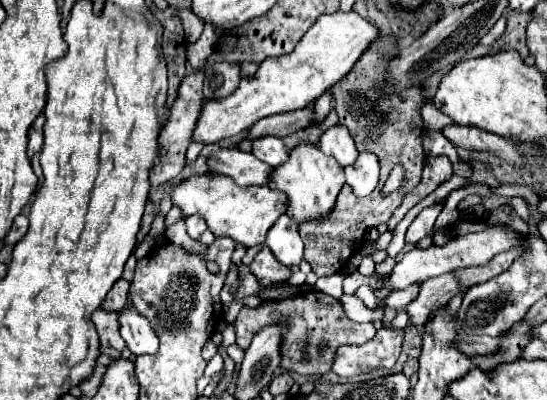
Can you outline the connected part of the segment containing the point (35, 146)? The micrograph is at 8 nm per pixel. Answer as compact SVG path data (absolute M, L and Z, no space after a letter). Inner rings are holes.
M40 113L38 119L30 127L30 133L28 133L28 155L30 157L34 157L40 151L40 147L42 147L42 139L44 139L42 137L42 127L44 127L44 121L46 121L46 117Z

